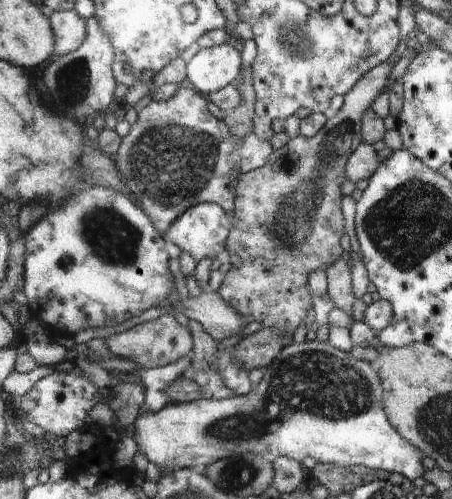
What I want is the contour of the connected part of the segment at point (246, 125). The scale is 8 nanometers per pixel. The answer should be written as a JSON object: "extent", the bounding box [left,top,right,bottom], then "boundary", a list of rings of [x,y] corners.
{"extent":[224,67,255,139],"boundary":[[[244,67],[244,73],[240,81],[238,81],[238,90],[242,100],[238,107],[234,108],[232,113],[225,115],[224,123],[228,125],[230,133],[238,139],[246,137],[250,131],[254,129],[254,123],[252,123],[252,117],[254,117],[255,110],[255,93],[252,89],[252,73],[250,73],[251,67]]]}

